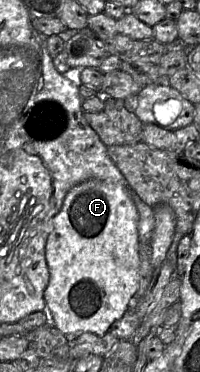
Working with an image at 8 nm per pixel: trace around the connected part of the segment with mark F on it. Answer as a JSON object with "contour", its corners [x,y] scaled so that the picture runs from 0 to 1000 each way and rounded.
{"contour":[[[450,481],[335,516],[230,648],[245,755],[215,790],[250,868],[325,903],[350,909],[425,892],[510,903],[640,831],[645,806],[695,774],[690,591],[690,565],[625,495]]]}

